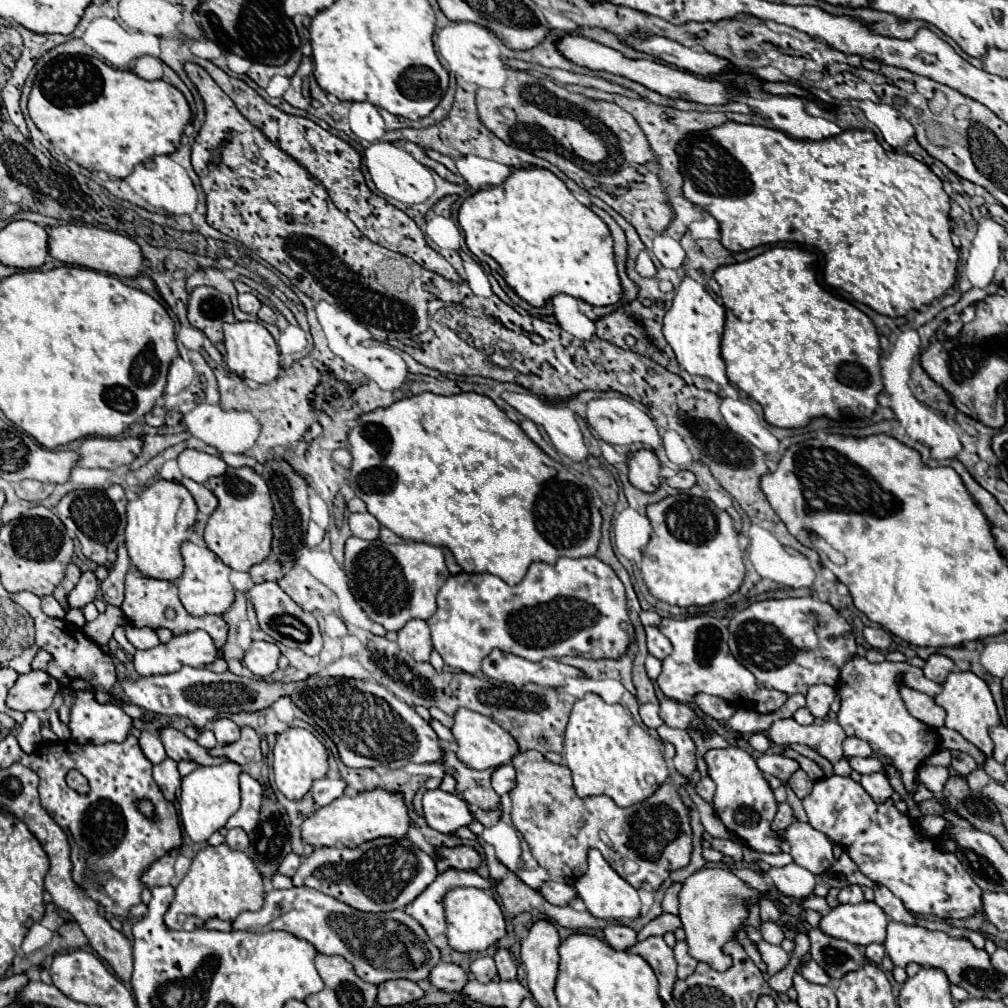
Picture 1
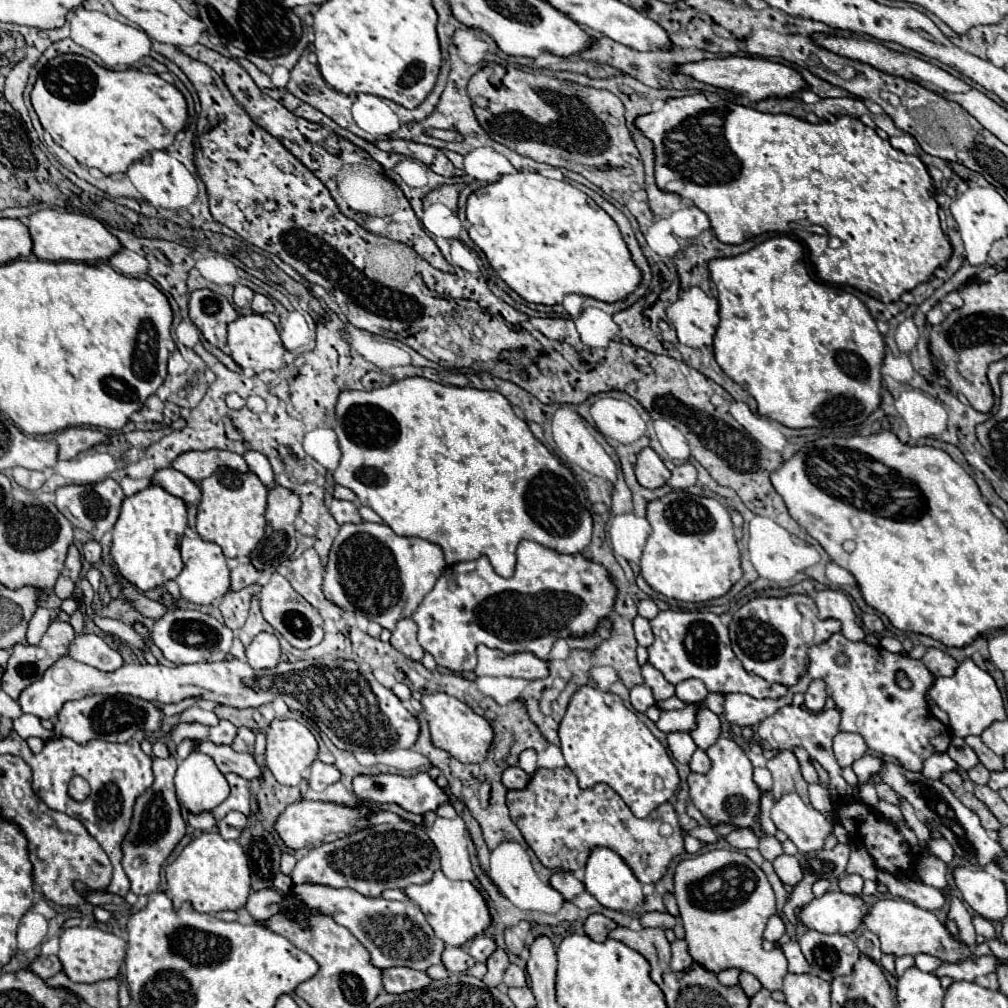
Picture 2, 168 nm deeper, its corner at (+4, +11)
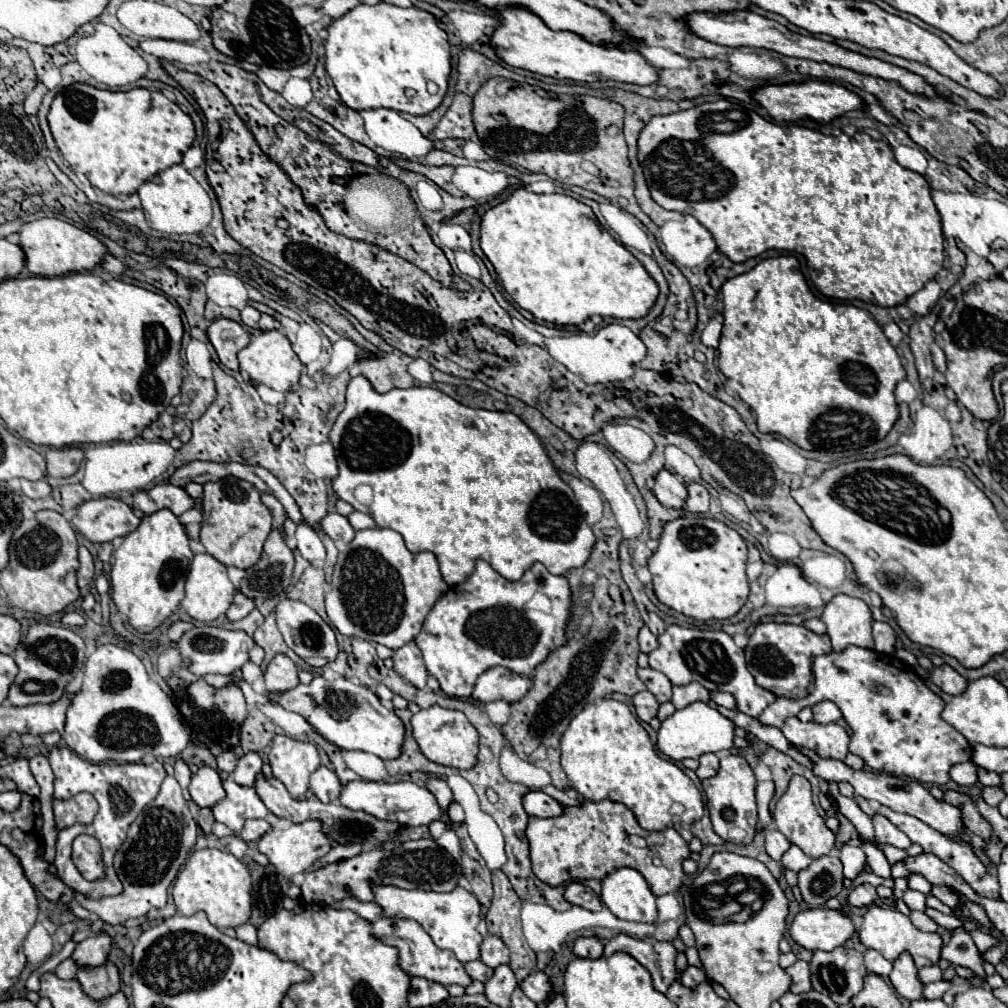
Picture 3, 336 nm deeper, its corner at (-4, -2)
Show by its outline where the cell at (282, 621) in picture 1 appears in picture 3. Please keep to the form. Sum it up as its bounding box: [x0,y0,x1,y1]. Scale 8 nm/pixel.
[274,598,338,666]

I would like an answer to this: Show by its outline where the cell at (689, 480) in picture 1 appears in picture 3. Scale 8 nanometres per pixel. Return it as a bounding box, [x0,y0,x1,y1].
[684,484,710,514]

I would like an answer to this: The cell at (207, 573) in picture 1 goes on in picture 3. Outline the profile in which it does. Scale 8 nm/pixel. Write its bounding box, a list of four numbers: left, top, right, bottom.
[182,554,234,622]

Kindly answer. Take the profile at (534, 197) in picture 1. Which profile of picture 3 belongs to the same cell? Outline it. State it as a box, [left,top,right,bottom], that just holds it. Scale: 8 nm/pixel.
[480,188,658,326]

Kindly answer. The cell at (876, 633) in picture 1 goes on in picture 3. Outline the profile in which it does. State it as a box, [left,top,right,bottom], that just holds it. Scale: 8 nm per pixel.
[872,622,896,654]

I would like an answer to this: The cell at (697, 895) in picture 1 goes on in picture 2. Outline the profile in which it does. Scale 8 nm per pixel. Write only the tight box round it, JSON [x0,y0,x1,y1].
[674,849,788,991]

